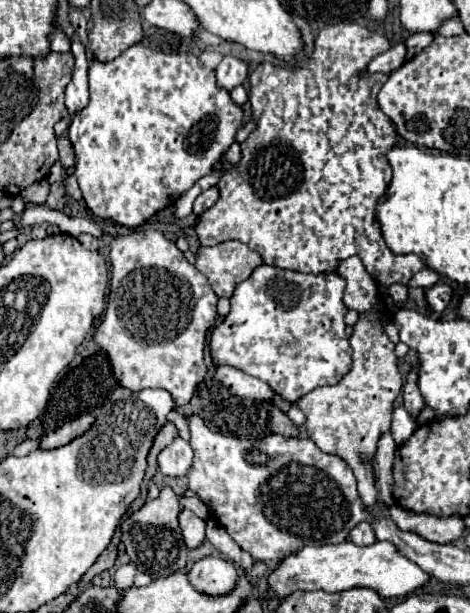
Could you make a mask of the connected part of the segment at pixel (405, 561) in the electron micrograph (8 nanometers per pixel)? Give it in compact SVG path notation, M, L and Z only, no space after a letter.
M344 541L342 545L324 545L324 547L306 547L296 555L282 559L280 567L268 575L268 583L278 597L286 597L294 591L314 591L324 589L328 593L346 591L352 587L374 589L380 597L404 597L418 587L424 587L430 581L430 575L420 569L414 561L404 557L398 547L390 541L376 541L370 547L354 545Z

